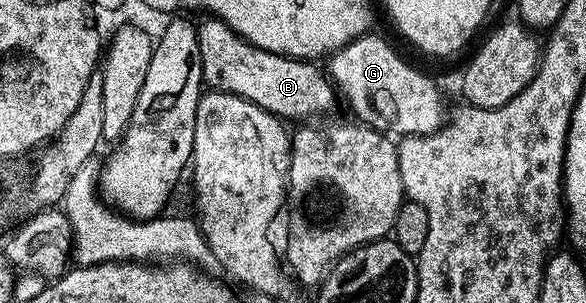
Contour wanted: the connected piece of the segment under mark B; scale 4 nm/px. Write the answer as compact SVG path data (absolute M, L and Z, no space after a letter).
M205 18L208 19L196 26L196 35L204 81L211 89L242 96L281 120L316 120L331 115L328 113L335 108L338 94L331 77L321 67L321 71L316 67L319 65L266 52L236 35L221 18Z

